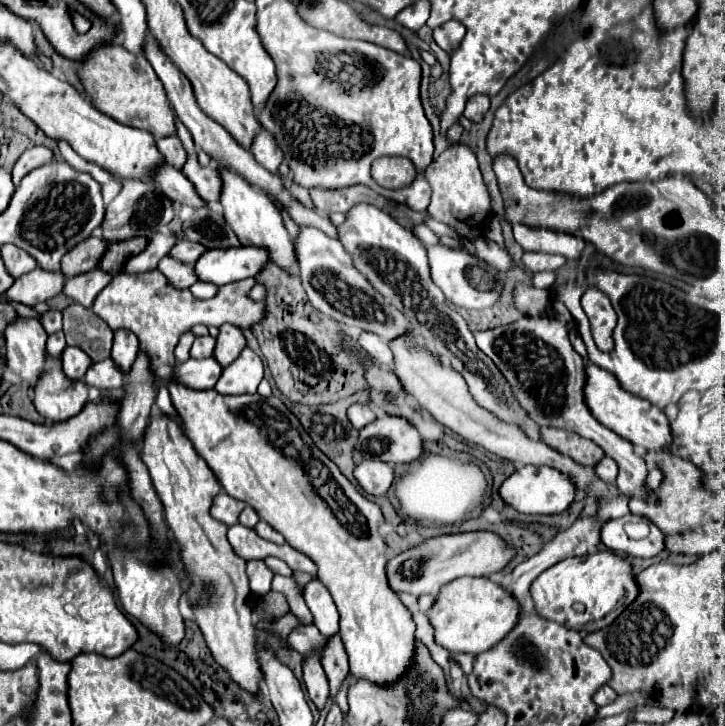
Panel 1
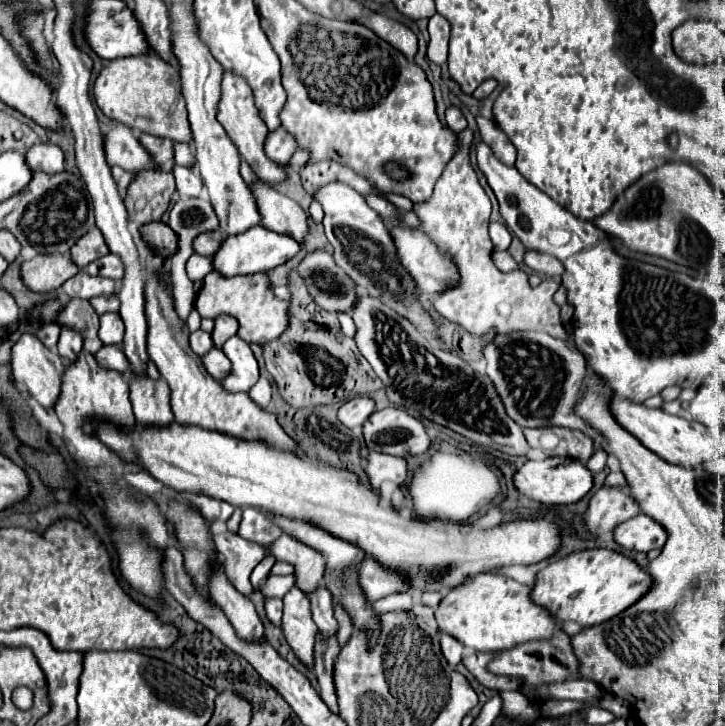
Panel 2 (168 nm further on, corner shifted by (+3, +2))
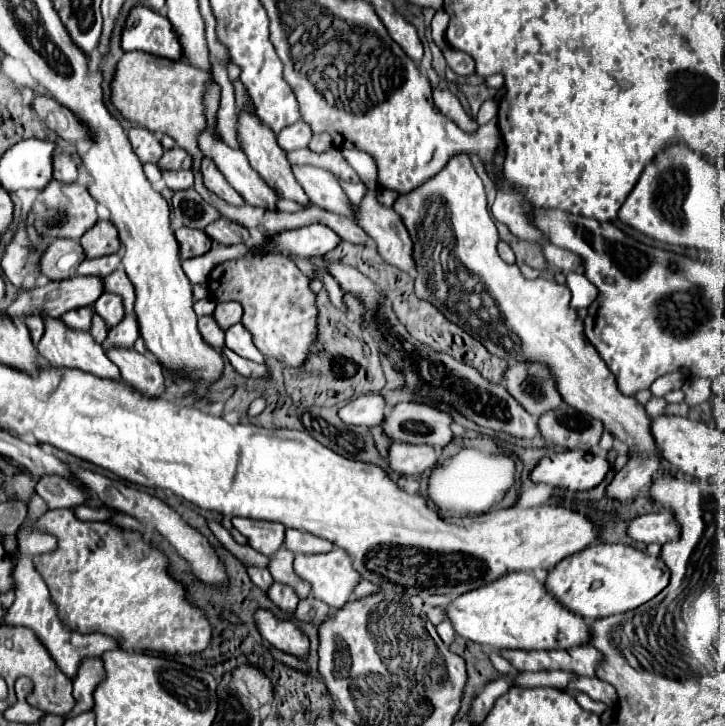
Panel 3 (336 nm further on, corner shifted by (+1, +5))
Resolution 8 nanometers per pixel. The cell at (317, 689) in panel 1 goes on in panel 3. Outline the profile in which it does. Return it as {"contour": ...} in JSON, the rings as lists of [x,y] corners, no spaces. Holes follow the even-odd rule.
{"contour":[[[275,582],[275,586],[271,586],[271,590],[267,592],[267,596],[269,596],[271,602],[273,602],[275,606],[279,606],[283,612],[295,614],[297,604],[299,604],[299,596],[295,594],[295,590],[291,590],[291,586]]]}

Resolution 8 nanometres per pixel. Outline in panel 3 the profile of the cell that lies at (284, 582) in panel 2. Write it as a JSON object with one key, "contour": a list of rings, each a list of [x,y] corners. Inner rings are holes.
{"contour":[[[335,548],[335,550],[327,552],[327,554],[295,556],[293,570],[295,570],[295,574],[299,578],[305,578],[313,586],[313,596],[317,600],[329,604],[333,610],[341,610],[345,604],[349,604],[353,600],[355,586],[361,582],[359,572],[353,568],[351,556],[345,550],[341,550],[341,548]]]}

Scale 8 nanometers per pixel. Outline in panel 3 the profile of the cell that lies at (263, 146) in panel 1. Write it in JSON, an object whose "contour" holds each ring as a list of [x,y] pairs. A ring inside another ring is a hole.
{"contour":[[[295,122],[295,124],[287,126],[285,130],[281,130],[277,136],[277,144],[285,152],[307,148],[309,140],[311,140],[311,128],[305,122]]]}

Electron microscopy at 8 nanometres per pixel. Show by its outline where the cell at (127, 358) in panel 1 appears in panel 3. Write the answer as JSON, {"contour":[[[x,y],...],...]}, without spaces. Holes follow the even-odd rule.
{"contour":[[[101,294],[93,304],[93,310],[105,320],[107,328],[115,328],[123,320],[123,302],[117,294]]]}

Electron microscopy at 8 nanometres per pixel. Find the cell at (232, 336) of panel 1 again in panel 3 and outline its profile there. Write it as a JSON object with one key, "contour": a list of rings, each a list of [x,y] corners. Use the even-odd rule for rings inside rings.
{"contour":[[[223,302],[223,304],[217,304],[213,318],[223,330],[229,330],[233,324],[241,322],[243,308],[239,306],[239,302]]]}

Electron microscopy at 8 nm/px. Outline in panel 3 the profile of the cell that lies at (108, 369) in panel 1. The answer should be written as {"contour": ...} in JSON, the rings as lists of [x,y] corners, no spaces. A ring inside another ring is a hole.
{"contour":[[[125,316],[123,322],[119,326],[115,326],[115,330],[109,330],[105,342],[103,342],[103,350],[111,350],[115,346],[119,348],[133,348],[135,340],[139,338],[139,326],[135,322],[135,316]]]}

